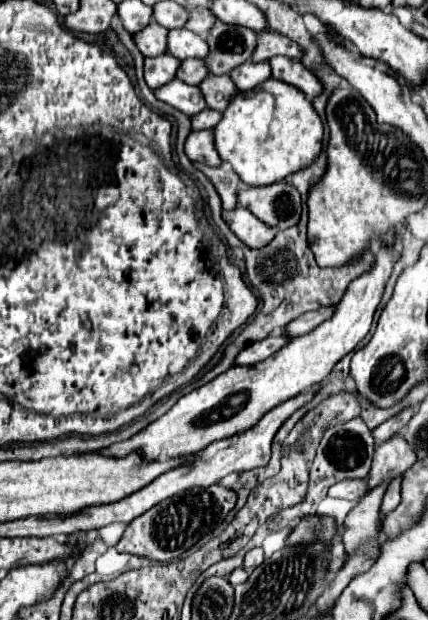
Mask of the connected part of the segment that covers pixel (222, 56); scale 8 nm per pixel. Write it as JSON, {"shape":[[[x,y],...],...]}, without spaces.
{"shape":[[[216,22],[208,32],[210,54],[204,58],[212,74],[230,74],[236,66],[250,60],[256,48],[256,34],[242,26],[230,26]]]}

